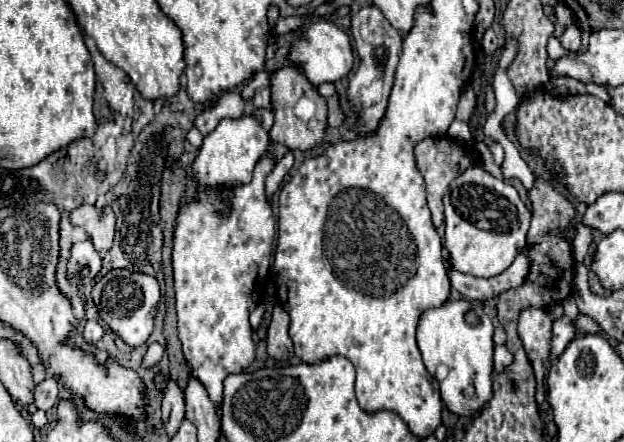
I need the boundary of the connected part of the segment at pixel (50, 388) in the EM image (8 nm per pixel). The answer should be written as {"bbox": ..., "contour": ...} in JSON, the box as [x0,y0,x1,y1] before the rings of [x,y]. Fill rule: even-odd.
{"bbox":[34,378,60,412],"contour":[[[46,378],[42,384],[36,386],[36,392],[34,392],[34,404],[36,404],[36,408],[48,412],[50,408],[56,406],[58,394],[60,394],[60,390],[58,390],[56,378]]]}

